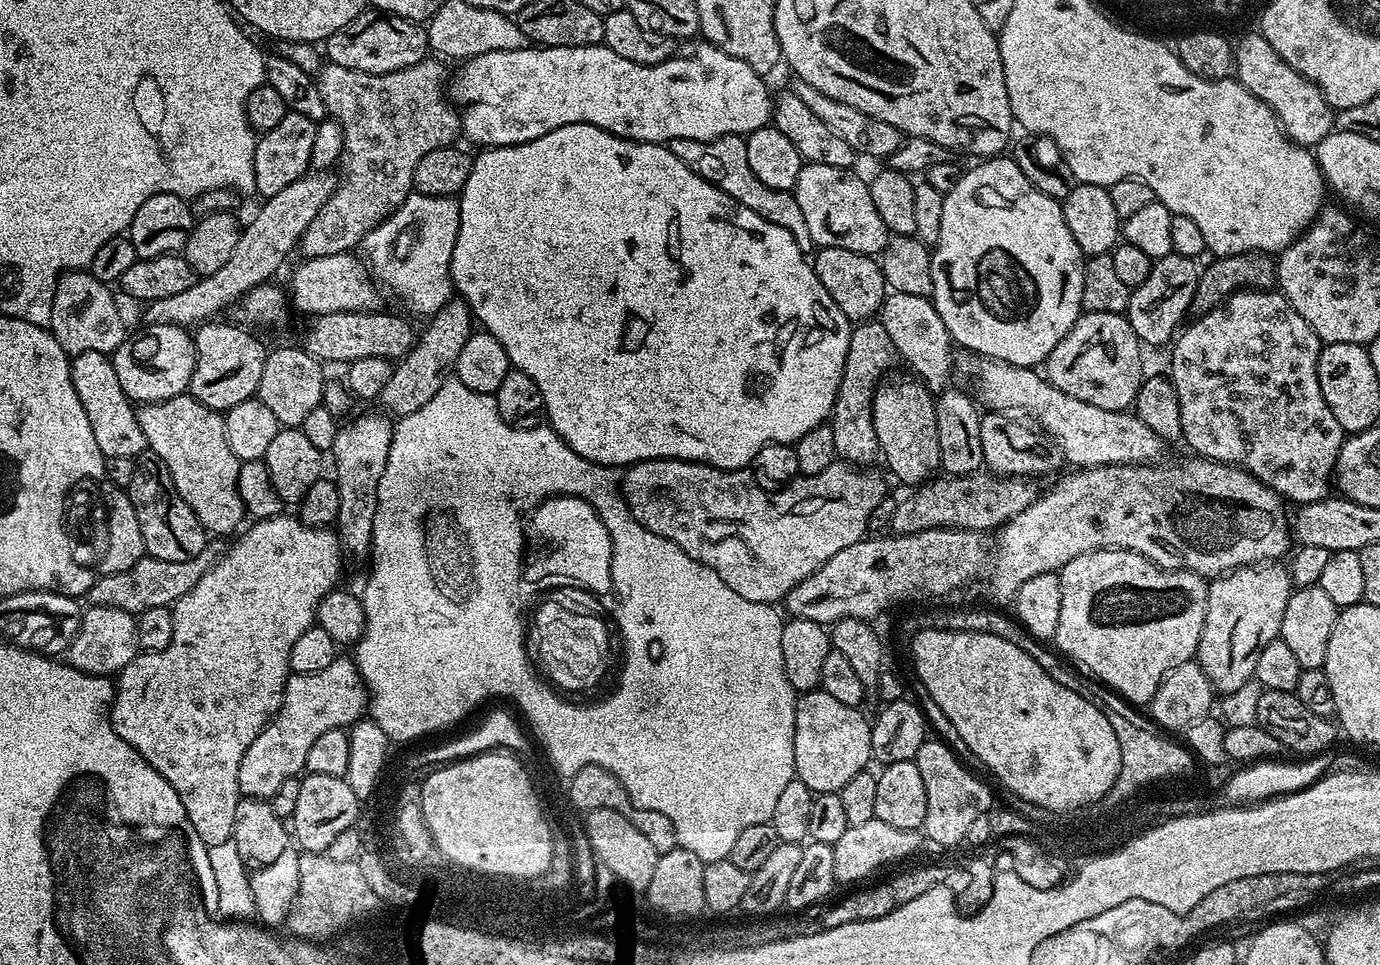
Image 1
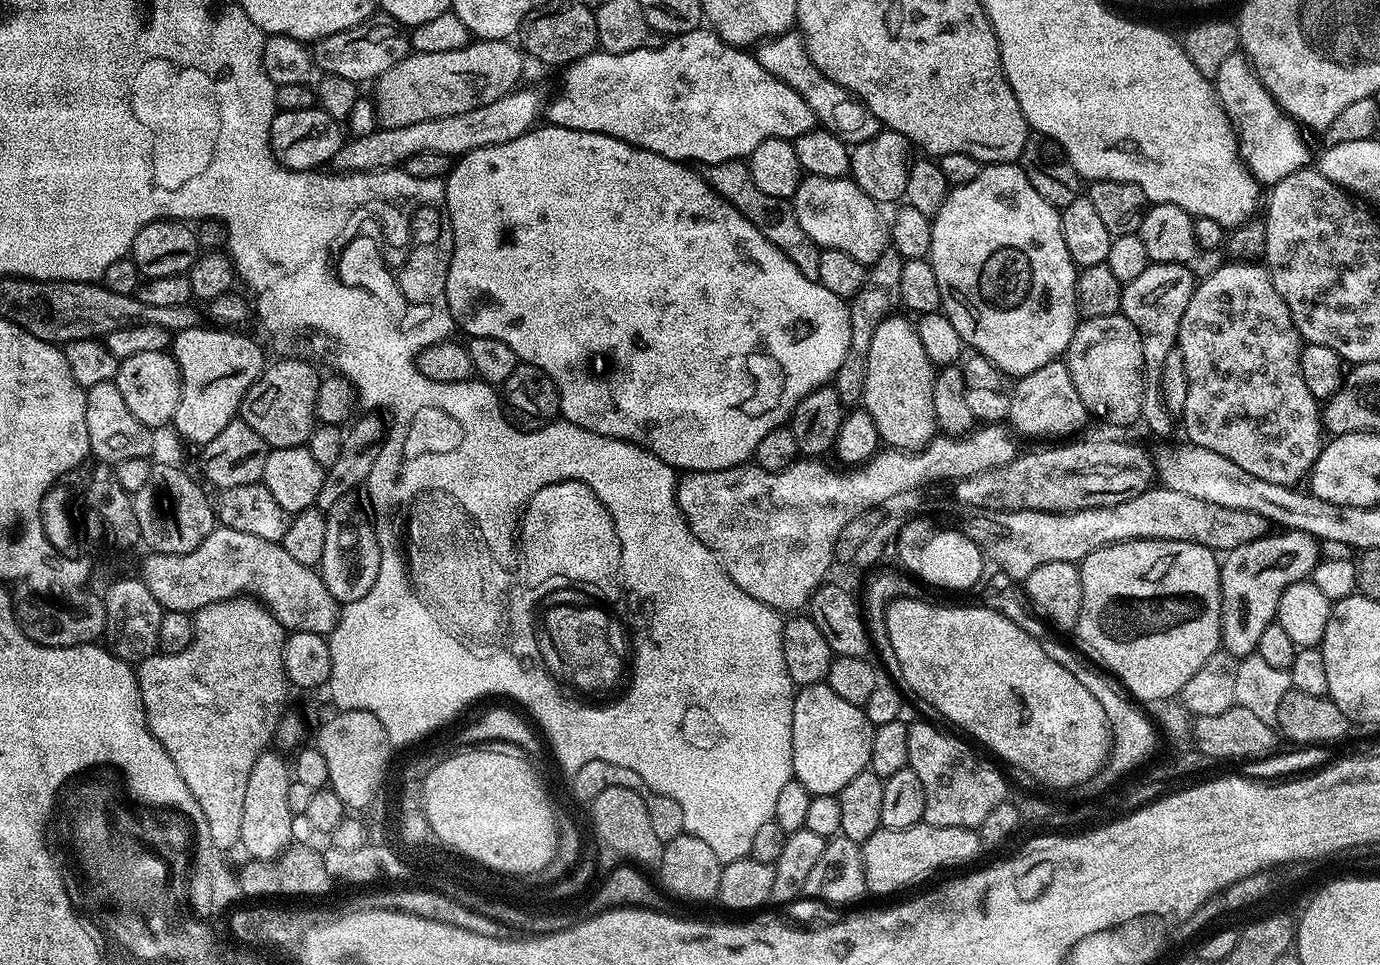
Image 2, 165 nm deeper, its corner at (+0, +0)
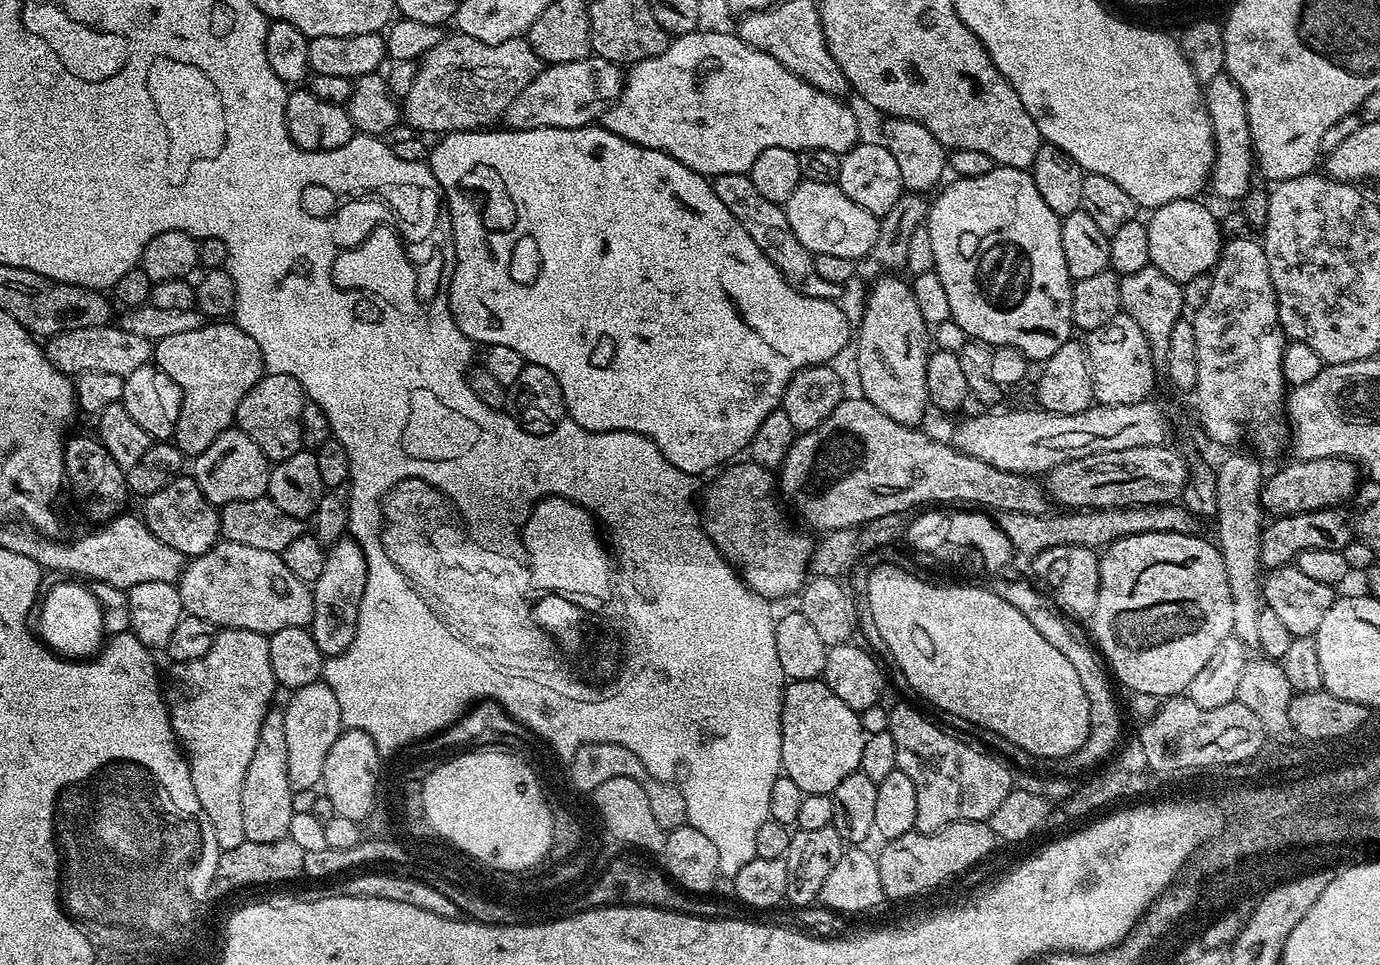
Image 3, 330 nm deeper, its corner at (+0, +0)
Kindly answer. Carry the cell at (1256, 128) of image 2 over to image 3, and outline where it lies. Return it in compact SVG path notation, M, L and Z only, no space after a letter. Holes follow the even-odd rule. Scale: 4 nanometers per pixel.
M1219 72L1206 81L1204 101L1208 107L1208 117L1212 123L1212 145L1216 148L1216 161L1212 163L1210 177L1211 191L1216 191L1224 200L1238 202L1253 187L1254 153L1248 111L1242 90L1234 83L1227 72Z

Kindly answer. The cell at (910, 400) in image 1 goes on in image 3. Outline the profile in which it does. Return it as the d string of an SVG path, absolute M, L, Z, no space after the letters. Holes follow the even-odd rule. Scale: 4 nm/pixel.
M889 274L871 285L872 293L864 304L864 317L860 320L860 328L858 324L858 335L854 340L856 372L860 375L863 399L878 406L886 418L915 428L923 425L924 411L930 408L926 390L930 326L918 311L918 302L914 302L911 283L900 278Z

